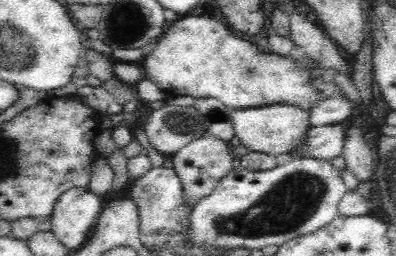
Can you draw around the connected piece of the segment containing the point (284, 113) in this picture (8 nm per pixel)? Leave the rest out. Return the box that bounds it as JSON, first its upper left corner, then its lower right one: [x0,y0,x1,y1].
[233,105,312,160]

